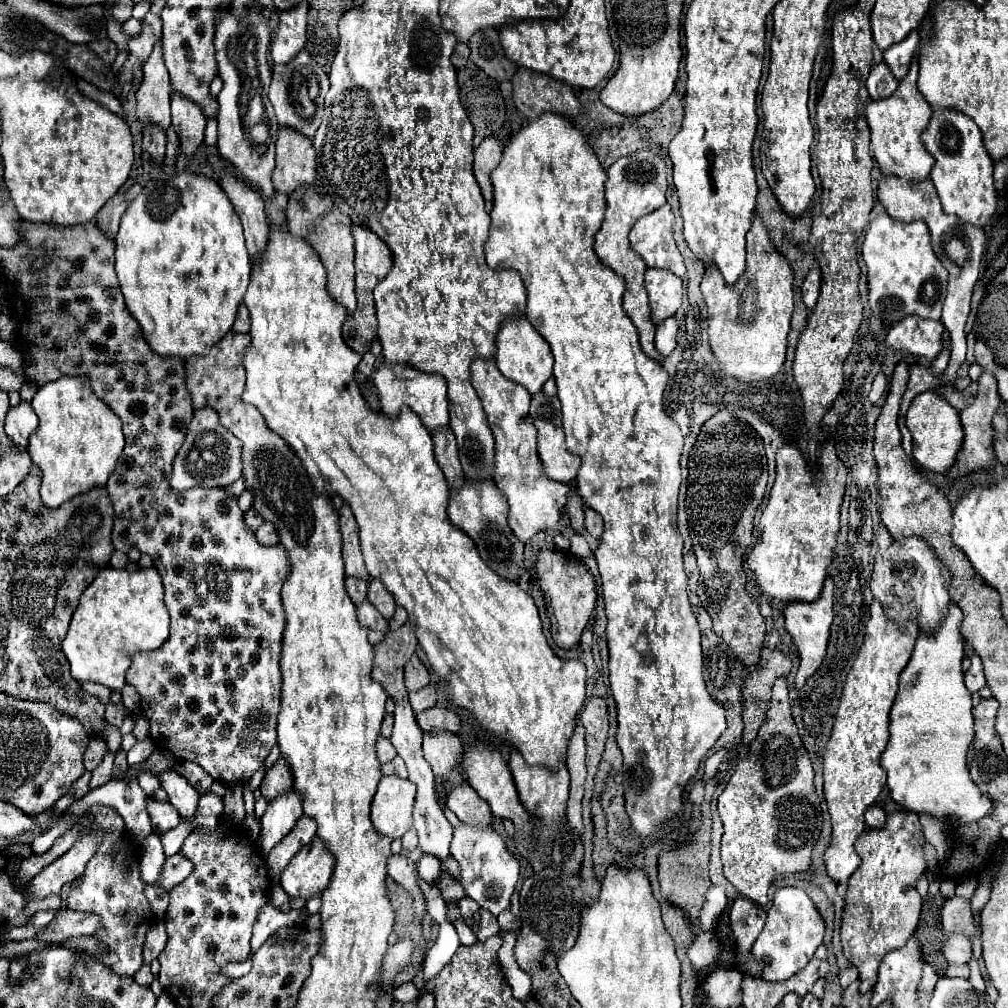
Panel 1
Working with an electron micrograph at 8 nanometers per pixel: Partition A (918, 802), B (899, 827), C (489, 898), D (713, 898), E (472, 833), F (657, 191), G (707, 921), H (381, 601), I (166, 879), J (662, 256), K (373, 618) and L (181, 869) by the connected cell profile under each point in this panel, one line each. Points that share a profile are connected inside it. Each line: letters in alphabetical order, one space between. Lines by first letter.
A
B
C E
D G
F
H
I L
J
K

